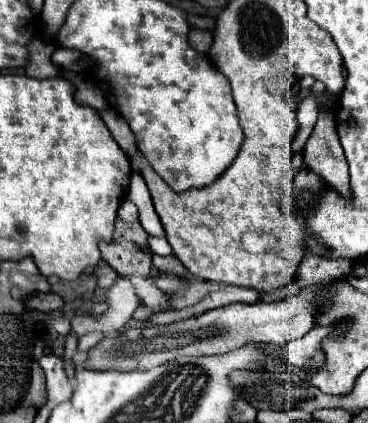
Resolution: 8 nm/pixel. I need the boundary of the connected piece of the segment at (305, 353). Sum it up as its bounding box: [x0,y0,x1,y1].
[282,329,326,373]

